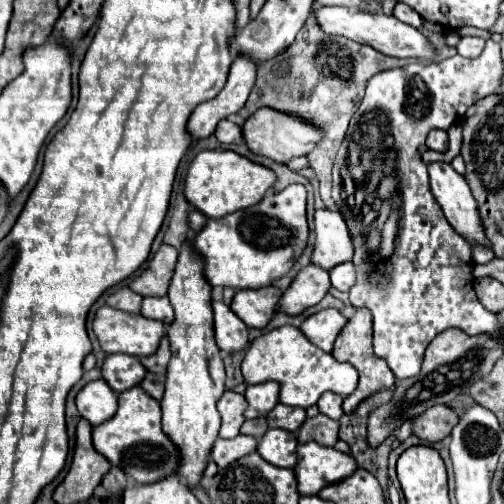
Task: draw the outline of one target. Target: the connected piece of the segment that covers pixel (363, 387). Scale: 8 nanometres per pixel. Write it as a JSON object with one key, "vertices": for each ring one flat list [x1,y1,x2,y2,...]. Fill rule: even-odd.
{"vertices":[[358,308,354,312,354,316,346,322,344,330,340,330,336,342,334,342,334,350,332,350,332,356,338,360,338,362,348,362,352,364,356,370,358,370,358,386,352,394,348,394,344,398,344,404,342,404,342,410,344,414,350,414,354,412,354,408,370,394,378,392,378,390,384,390,384,388,394,388,396,384,396,376,392,374,392,370,388,368,388,364,384,364,384,360,380,360,374,350,372,350,372,314,366,310,366,308]]}

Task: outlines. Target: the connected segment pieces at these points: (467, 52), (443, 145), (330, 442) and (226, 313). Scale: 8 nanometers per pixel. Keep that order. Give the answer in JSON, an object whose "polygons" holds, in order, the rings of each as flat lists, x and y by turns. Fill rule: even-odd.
{"polygons":[[[460,38,460,42,456,44,456,50,460,56,466,58,478,58,484,50,484,40,482,38]],[[432,130,426,140,426,146,434,152,446,152,448,150,448,134,444,134,442,130]],[[318,414,314,418,306,418,304,424,298,428,298,442,318,442,322,446,334,446,338,442,338,422,330,420,324,414]],[[212,300,214,310,214,338,222,352,232,354,244,350,248,344,248,328,222,300]]]}

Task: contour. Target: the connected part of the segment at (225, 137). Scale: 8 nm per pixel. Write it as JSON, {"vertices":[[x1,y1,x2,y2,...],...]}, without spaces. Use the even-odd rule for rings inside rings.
{"vertices":[[222,120,216,128,216,138,218,142,222,144,242,144,244,138,242,138,242,130,240,126,236,126,234,122,230,120]]}

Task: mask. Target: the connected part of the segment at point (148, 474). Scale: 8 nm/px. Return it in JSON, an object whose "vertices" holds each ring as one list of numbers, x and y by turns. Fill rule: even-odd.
{"vertices":[[140,386,124,390,122,394,118,394,116,414,92,430,94,448,102,456,106,456,112,466,122,468,128,480,138,482,138,484,156,482,170,474,176,474,180,456,178,456,176,446,162,432,160,418,162,414,160,414,158,400,148,396]]}

